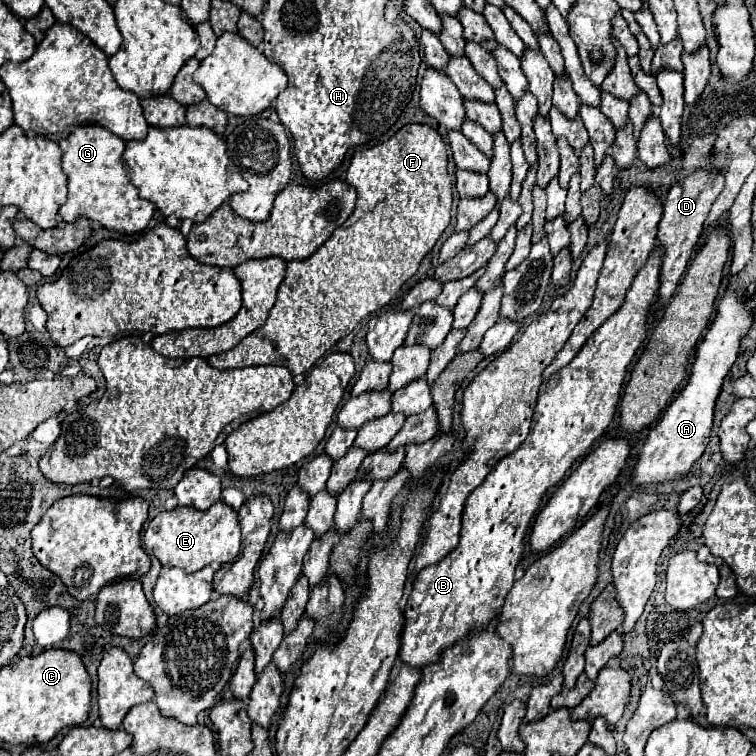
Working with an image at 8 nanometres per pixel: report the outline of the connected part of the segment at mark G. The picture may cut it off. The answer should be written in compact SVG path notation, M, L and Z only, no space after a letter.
M96 125L76 127L68 139L60 141L64 153L62 169L68 177L68 201L60 207L62 221L74 223L80 217L86 217L120 235L132 235L146 229L156 207L140 199L138 189L130 183L122 163L124 147L124 139L118 139L104 127Z

